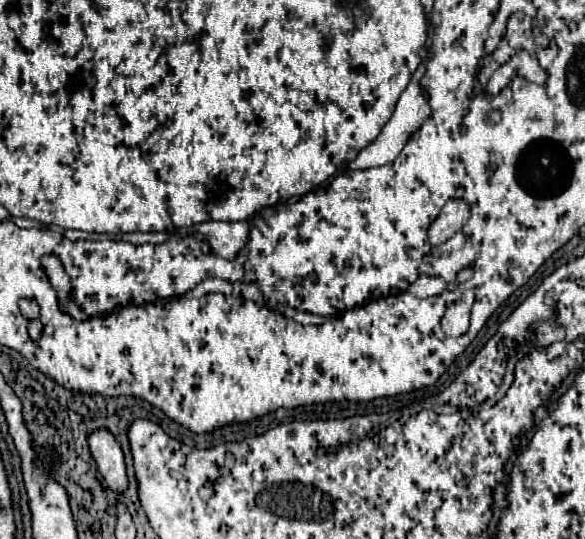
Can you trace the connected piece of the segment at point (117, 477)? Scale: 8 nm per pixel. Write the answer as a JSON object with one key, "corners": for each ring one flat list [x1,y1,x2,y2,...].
{"corners":[[99,428,89,434,87,442,107,486,115,492,123,492,127,488,127,472,123,452,115,436,107,428]]}

